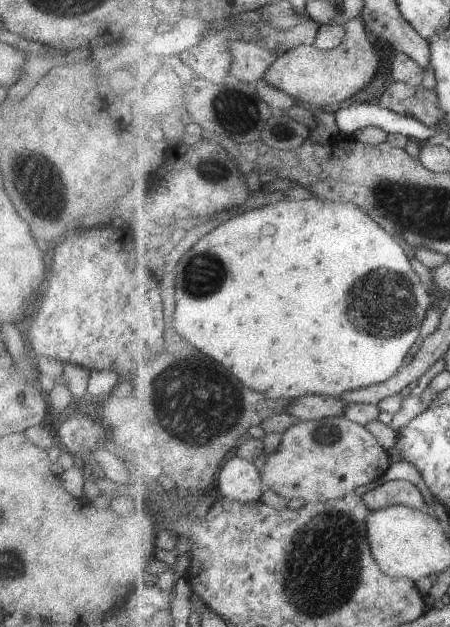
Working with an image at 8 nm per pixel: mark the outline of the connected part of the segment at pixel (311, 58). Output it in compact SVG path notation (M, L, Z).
M363 16L346 25L347 37L331 50L316 46L300 46L285 52L266 72L264 79L274 87L310 105L312 110L342 103L368 87L380 73L380 56L368 40L367 21Z

